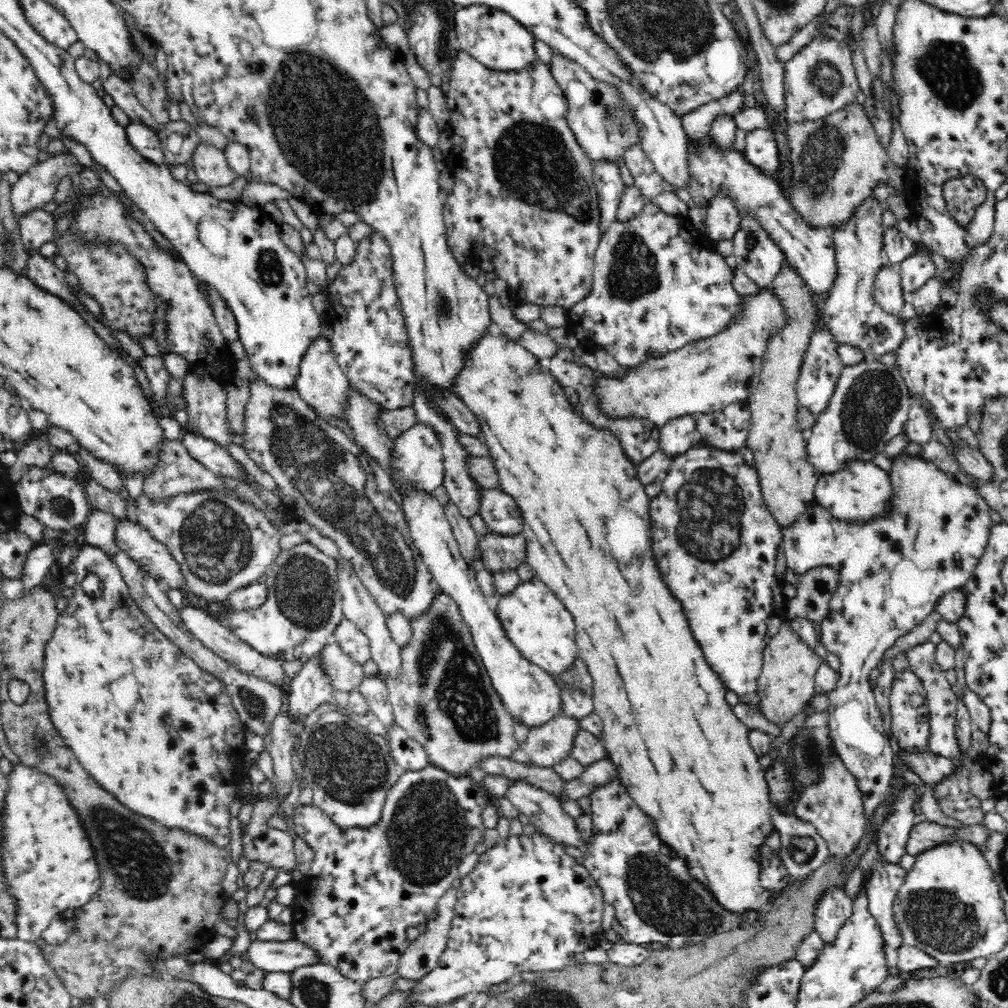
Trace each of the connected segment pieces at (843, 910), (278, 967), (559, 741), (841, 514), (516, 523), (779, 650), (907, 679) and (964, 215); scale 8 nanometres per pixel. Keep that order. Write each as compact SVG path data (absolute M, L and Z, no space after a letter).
M828 888L819 900L815 918L815 930L822 935L826 945L836 940L839 930L852 913L853 898L840 888Z
M256 939L246 950L252 968L267 972L290 971L322 963L320 951L298 939L286 942L264 942Z
M564 714L552 717L540 726L530 727L526 740L517 744L508 759L524 766L553 767L570 756L579 729L575 718Z
M872 461L848 464L848 468L835 475L820 475L814 491L815 504L828 509L838 520L855 524L871 523L878 518L888 518L892 507L892 479L888 472L880 469Z
M484 489L480 516L497 535L523 533L524 515L518 501L499 489Z
M790 619L784 621L763 652L763 670L758 680L758 697L760 697L760 712L764 717L782 728L794 714L797 715L815 694L816 672L822 663L822 658L816 654L811 645L800 639L800 635L794 631Z
M900 670L895 673L889 698L891 710L891 736L894 736L900 748L928 749L929 708L925 698L922 680L912 670Z
M975 176L950 180L943 189L948 211L960 223L968 224L976 208L987 198L984 185Z

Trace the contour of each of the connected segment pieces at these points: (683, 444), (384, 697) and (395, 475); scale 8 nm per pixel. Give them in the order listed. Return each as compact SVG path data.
M691 415L669 420L664 426L659 427L659 449L671 458L680 456L696 443L696 436Z
M376 676L366 677L358 689L368 701L369 710L378 717L380 722L383 722L387 729L392 728L396 724L396 715L384 683Z
M416 424L403 432L398 438L392 440L391 455L389 458L389 470L391 481L394 483L395 492L431 493L443 484L443 452L441 451L440 439L435 432L425 424Z

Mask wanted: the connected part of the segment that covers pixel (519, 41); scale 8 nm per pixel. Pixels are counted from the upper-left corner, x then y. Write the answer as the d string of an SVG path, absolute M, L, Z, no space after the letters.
M486 5L460 7L454 22L455 35L460 41L461 49L468 52L475 60L490 70L503 72L521 72L535 67L538 60L534 50L535 36L508 11Z

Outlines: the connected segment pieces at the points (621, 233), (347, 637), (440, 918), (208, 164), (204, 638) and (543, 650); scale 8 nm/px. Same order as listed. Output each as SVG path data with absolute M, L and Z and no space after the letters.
M647 201L644 208L635 217L627 221L617 220L613 222L608 232L601 236L593 260L592 290L586 298L583 298L580 303L566 312L566 328L586 348L597 347L606 349L608 353L614 356L618 364L624 368L637 367L650 359L660 358L666 355L667 352L682 348L685 344L712 339L714 336L724 333L732 324L736 324L736 320L739 320L744 310L746 297L734 290L734 286L732 286L732 269L726 264L725 257L718 254L718 252L710 250L709 243L710 240L705 233L699 232L692 225L692 222L687 219L686 215L672 215L672 213L664 212L664 209L656 203Z
M344 618L333 632L331 640L337 643L352 662L360 666L371 658L369 638L351 620Z
M450 887L439 899L427 930L411 941L401 956L398 973L408 980L420 980L438 966L446 950L451 924L455 916L458 889Z
M204 142L197 146L188 165L192 166L199 180L209 189L230 186L238 178L224 151Z
M182 608L180 616L186 627L188 627L188 630L192 631L196 635L196 638L199 638L206 647L213 650L222 660L226 660L226 663L234 665L249 676L254 676L281 690L290 682L285 670L287 660L284 659L284 655L266 655L266 653L257 651L248 644L248 641L244 641L242 637L238 637L232 629L226 627L226 625L222 625L216 618L202 612L198 608Z
M533 577L521 582L513 592L494 602L494 606L508 638L533 664L557 676L577 660L574 617L544 581Z

